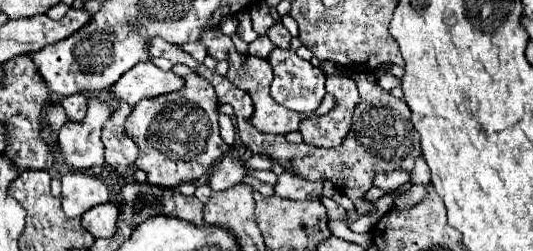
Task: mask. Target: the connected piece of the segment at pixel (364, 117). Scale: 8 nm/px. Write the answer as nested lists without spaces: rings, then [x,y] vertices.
[[[154,39],[154,43],[150,45],[150,57],[166,57],[170,59],[174,65],[182,63],[196,72],[201,77],[212,83],[218,101],[230,103],[234,107],[234,117],[236,117],[236,129],[238,129],[238,137],[242,141],[242,145],[252,151],[254,155],[268,155],[274,163],[280,163],[282,167],[286,167],[288,173],[294,173],[302,179],[308,181],[330,181],[340,193],[348,195],[358,211],[358,215],[370,215],[374,209],[370,209],[370,205],[362,205],[364,195],[368,193],[368,189],[372,187],[374,175],[376,173],[386,173],[386,171],[394,171],[394,169],[406,169],[412,171],[416,159],[422,155],[420,151],[420,135],[418,131],[414,131],[412,119],[410,119],[410,107],[392,97],[388,91],[380,89],[376,83],[374,75],[368,73],[352,73],[352,79],[356,81],[358,93],[360,93],[360,103],[354,109],[352,115],[352,125],[350,131],[346,135],[346,139],[342,139],[342,143],[338,147],[312,147],[306,143],[288,143],[282,135],[268,135],[258,131],[256,127],[248,127],[248,119],[254,113],[254,103],[252,99],[248,99],[248,95],[244,91],[240,91],[238,87],[234,87],[226,77],[217,75],[214,69],[209,69],[202,63],[196,62],[189,54],[182,51],[178,45],[170,45],[164,39]]]

